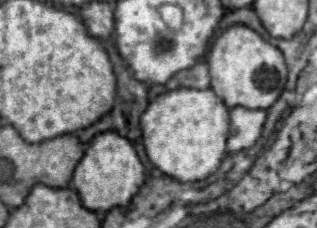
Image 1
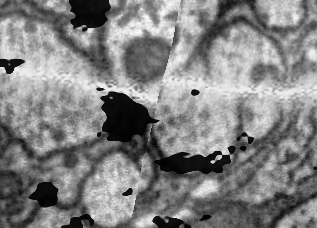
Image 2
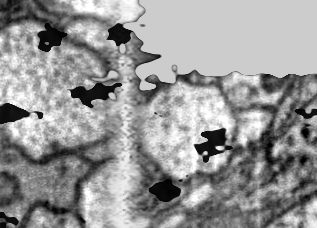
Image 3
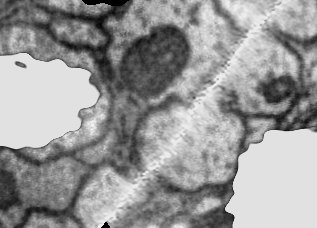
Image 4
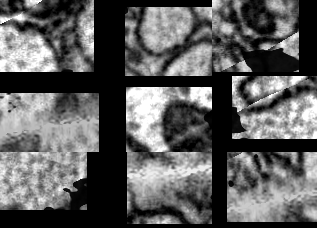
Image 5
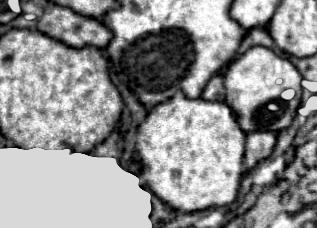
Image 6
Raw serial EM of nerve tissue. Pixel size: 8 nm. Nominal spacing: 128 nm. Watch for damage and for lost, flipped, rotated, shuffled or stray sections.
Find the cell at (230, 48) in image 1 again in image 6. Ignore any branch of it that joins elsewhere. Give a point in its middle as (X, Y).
(265, 91)

